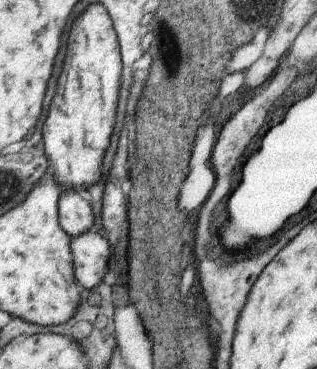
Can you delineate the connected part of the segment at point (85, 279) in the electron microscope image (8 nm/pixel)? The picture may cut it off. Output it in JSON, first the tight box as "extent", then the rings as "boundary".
{"extent":[70,231,115,289],"boundary":[[[87,231],[70,238],[73,270],[81,289],[96,287],[104,280],[110,256],[115,252],[105,236]]]}

